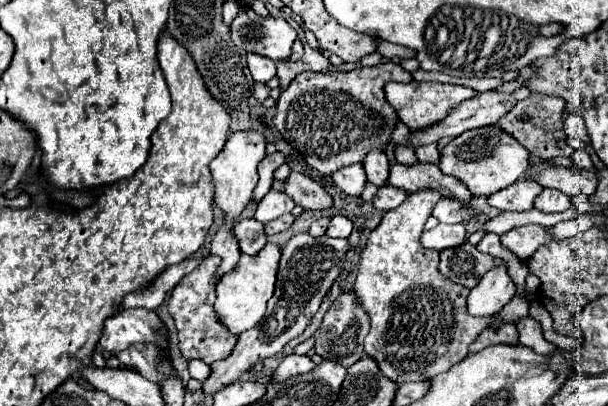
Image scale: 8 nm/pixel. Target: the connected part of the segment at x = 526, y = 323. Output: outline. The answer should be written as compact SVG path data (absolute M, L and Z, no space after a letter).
M529 315L521 317L517 321L517 331L519 331L519 343L531 347L535 353L551 355L555 351L555 345L545 341L543 331L541 331L541 323L535 321L533 317L529 317Z

